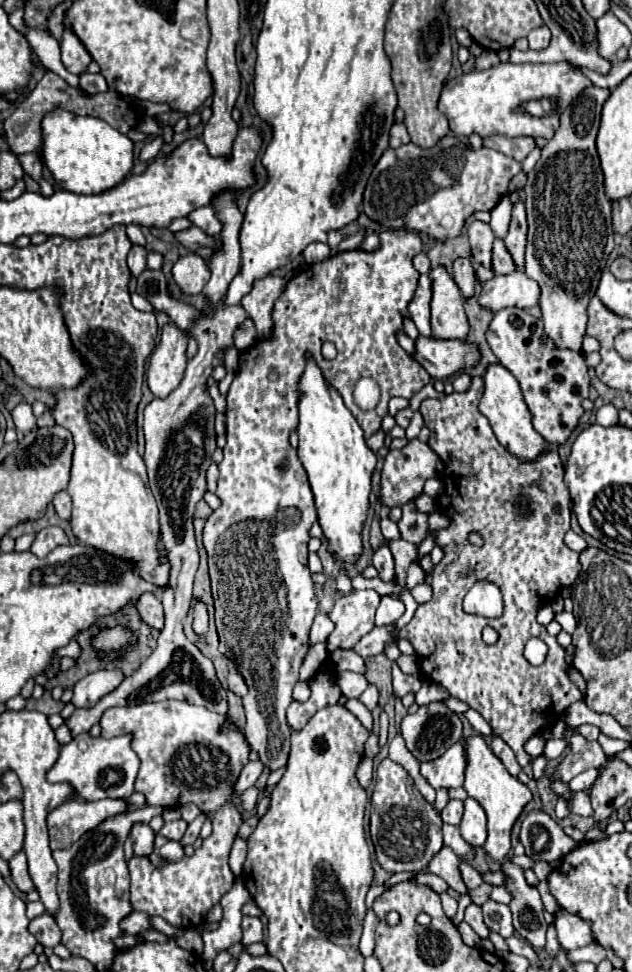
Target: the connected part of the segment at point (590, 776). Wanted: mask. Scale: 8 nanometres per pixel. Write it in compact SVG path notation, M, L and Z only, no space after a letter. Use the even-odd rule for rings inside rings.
M589 769L589 771L579 773L579 775L577 775L575 779L571 779L571 783L569 783L569 785L571 785L571 791L573 791L573 793L577 793L577 791L585 791L585 793L589 795L595 777L597 777L597 769Z

